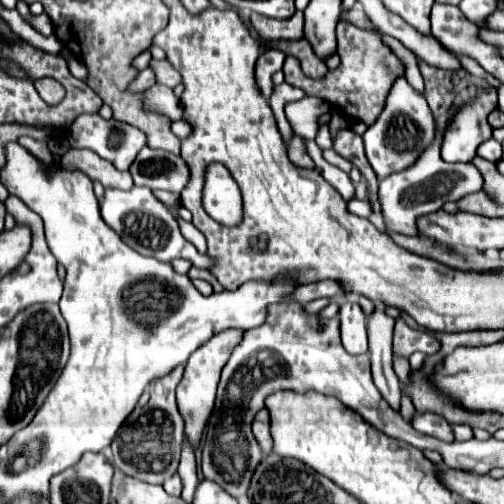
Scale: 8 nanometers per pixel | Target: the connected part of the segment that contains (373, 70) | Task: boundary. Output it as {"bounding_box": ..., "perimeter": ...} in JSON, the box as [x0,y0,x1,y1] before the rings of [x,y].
{"bounding_box":[283,21,405,125],"perimeter":[[[339,21],[337,25],[337,41],[339,41],[339,57],[341,65],[335,71],[329,71],[327,77],[315,81],[303,75],[299,61],[295,57],[287,57],[283,71],[285,71],[285,81],[293,87],[303,89],[307,95],[321,97],[335,107],[347,117],[353,117],[357,121],[363,121],[367,125],[373,125],[377,117],[381,115],[381,109],[385,107],[385,97],[389,95],[389,89],[393,87],[393,81],[397,77],[403,77],[405,65],[401,65],[401,59],[381,41],[381,37],[373,31],[363,31],[351,25],[349,21]]]}

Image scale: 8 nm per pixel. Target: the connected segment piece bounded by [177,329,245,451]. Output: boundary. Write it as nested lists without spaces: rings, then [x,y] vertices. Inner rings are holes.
[[[223,329],[221,333],[217,333],[217,337],[211,337],[205,345],[201,345],[201,349],[197,349],[185,365],[183,379],[177,385],[177,405],[179,405],[179,413],[185,421],[185,439],[189,441],[193,451],[199,447],[203,429],[205,429],[209,417],[211,417],[211,411],[213,411],[213,405],[215,405],[215,391],[217,391],[219,377],[221,377],[221,369],[225,367],[225,361],[229,359],[229,353],[233,353],[233,349],[237,347],[237,341],[241,341],[243,333],[245,333],[243,329]]]

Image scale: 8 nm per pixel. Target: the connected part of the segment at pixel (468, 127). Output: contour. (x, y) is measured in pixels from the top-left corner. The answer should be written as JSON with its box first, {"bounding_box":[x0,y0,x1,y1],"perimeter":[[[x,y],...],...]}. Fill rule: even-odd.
{"bounding_box":[441,85,497,163],"perimeter":[[[485,85],[485,87],[477,87],[477,93],[475,97],[471,97],[469,101],[465,101],[457,113],[449,119],[447,127],[445,127],[445,133],[443,133],[443,143],[441,143],[441,159],[447,161],[447,163],[467,163],[475,157],[475,151],[477,147],[491,139],[491,131],[493,127],[487,123],[487,115],[491,111],[497,109],[497,89],[491,87],[491,85]]]}

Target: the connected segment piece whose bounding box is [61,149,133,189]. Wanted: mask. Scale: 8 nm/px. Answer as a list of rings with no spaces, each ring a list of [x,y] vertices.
[[[69,149],[61,157],[61,165],[69,169],[81,169],[87,173],[93,181],[99,181],[105,189],[131,189],[133,179],[129,171],[119,171],[109,161],[101,159],[97,153],[89,149]]]

